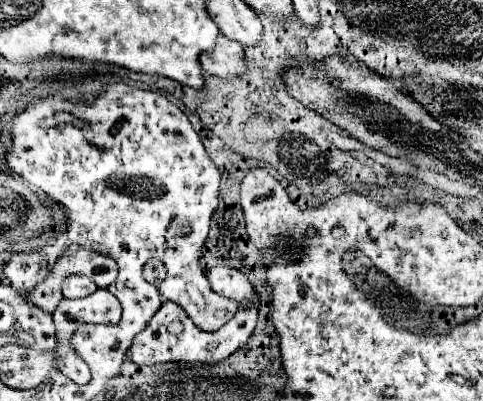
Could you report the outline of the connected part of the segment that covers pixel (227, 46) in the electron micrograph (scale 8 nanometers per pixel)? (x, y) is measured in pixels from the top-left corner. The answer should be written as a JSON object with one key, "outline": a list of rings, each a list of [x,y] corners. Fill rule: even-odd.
{"outline":[[[219,34],[215,50],[201,54],[199,60],[201,60],[205,74],[217,76],[217,78],[223,78],[223,80],[241,78],[249,72],[249,68],[245,64],[243,46],[239,46],[239,42],[225,38],[223,34]]]}

